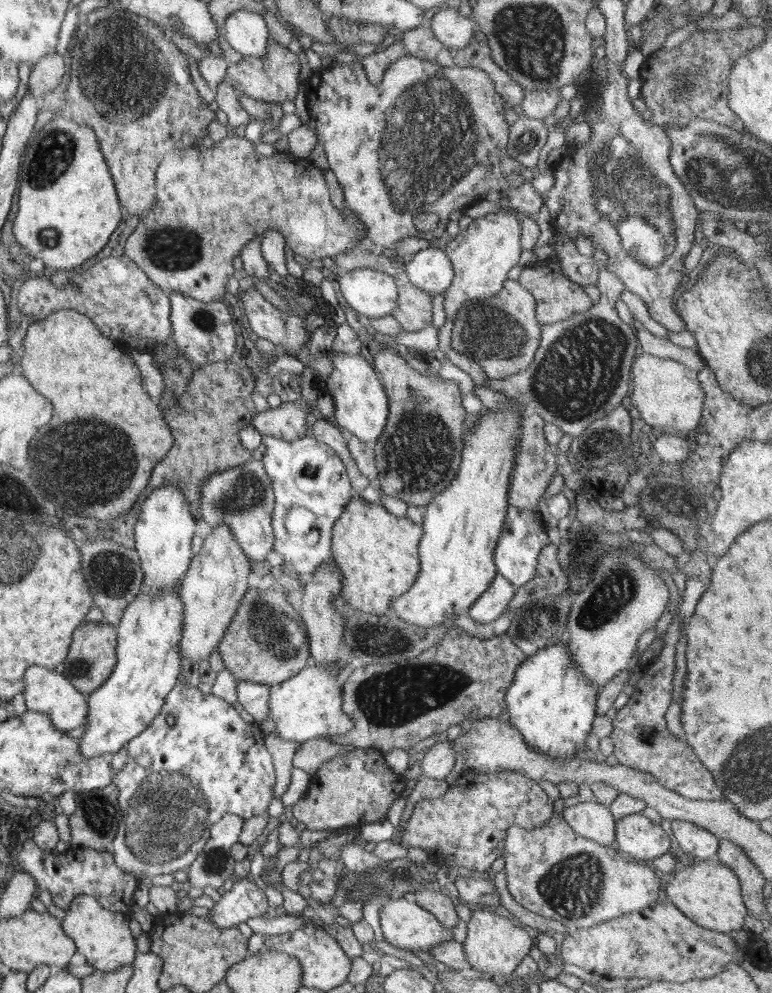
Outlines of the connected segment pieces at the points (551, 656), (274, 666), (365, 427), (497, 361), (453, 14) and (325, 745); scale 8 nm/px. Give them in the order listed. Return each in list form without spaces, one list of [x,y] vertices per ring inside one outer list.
[[[560,641],[542,648],[518,666],[516,676],[505,694],[509,721],[517,728],[526,746],[557,759],[586,753],[588,738],[600,690],[576,666],[568,644]]]
[[[244,599],[217,649],[225,669],[238,680],[271,688],[293,678],[310,664],[308,634],[302,622],[244,622]]]
[[[332,353],[332,360],[336,369],[328,381],[317,375],[317,386],[320,393],[331,394],[335,407],[333,418],[348,436],[354,435],[362,442],[378,440],[389,415],[387,394],[378,372],[362,355]]]
[[[507,279],[496,296],[467,302],[457,312],[451,336],[451,347],[478,363],[491,379],[506,379],[526,370],[536,356],[541,325],[531,292],[518,280]]]
[[[446,2],[439,8],[438,13],[432,17],[431,22],[433,35],[450,50],[463,49],[468,46],[468,43],[474,38],[474,32],[476,32],[476,22],[470,20],[464,9],[456,10],[448,7]]]
[[[324,737],[308,740],[300,744],[300,748],[294,755],[293,766],[305,770],[312,776],[325,762],[332,760],[336,755],[346,754],[352,749],[354,747],[328,742]]]

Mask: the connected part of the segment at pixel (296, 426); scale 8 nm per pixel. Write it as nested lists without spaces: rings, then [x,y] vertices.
[[[305,400],[284,402],[278,408],[257,412],[251,424],[261,435],[273,436],[287,441],[303,439],[308,434],[306,413],[311,403]]]

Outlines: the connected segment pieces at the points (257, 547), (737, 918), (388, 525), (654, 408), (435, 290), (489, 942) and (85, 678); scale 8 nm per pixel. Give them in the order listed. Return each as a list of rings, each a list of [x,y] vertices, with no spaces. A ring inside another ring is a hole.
[[[248,460],[224,472],[206,476],[199,482],[196,501],[192,502],[194,517],[207,522],[212,528],[226,523],[237,538],[242,550],[252,560],[263,561],[273,550],[275,539],[272,526],[275,494],[272,481],[267,475],[263,462]]]
[[[716,858],[693,860],[690,865],[679,866],[671,873],[674,878],[666,886],[668,902],[675,904],[690,920],[708,930],[719,931],[728,936],[744,924],[747,908],[741,895],[736,873]]]
[[[355,495],[332,529],[332,556],[343,572],[340,596],[364,613],[392,615],[392,599],[400,598],[414,584],[420,572],[419,542],[423,525],[407,516],[398,517],[382,504]]]
[[[639,354],[632,365],[632,395],[631,406],[636,408],[645,422],[655,428],[674,433],[693,433],[699,426],[702,418],[702,406],[704,403],[704,389],[698,380],[697,372],[686,368],[682,363],[672,359],[656,358],[650,354]]]
[[[428,247],[420,250],[408,265],[404,266],[404,278],[409,280],[414,286],[420,287],[425,293],[431,294],[434,298],[436,294],[443,294],[445,290],[452,284],[454,278],[453,267],[451,261],[445,252],[439,248]]]
[[[472,907],[472,916],[467,922],[467,936],[463,942],[467,961],[471,964],[470,971],[474,974],[482,972],[483,976],[509,975],[514,972],[518,963],[529,953],[532,937],[527,930],[490,911],[490,908]]]
[[[84,622],[84,625],[80,625],[75,634],[72,635],[71,650],[69,650],[68,658],[64,659],[59,671],[64,675],[64,678],[70,679],[81,693],[95,692],[108,680],[114,667],[116,667],[117,639],[117,630],[110,626],[110,623]]]

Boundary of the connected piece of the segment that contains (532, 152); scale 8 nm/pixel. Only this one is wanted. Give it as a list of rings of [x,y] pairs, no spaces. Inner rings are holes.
[[[521,115],[512,126],[509,126],[506,154],[512,160],[518,160],[522,167],[533,169],[538,165],[540,152],[548,136],[548,130],[541,119]]]

